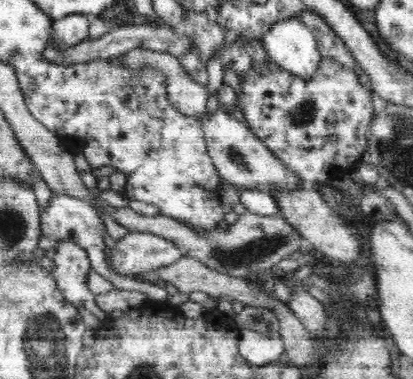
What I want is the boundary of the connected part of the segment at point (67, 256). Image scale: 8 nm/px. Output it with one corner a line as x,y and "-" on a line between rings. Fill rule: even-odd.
58,241
55,251
53,271
58,290
61,290
66,300
78,309
84,307
96,318
104,320
109,314
96,305
96,301
90,302
87,274
92,269
87,252
70,241

